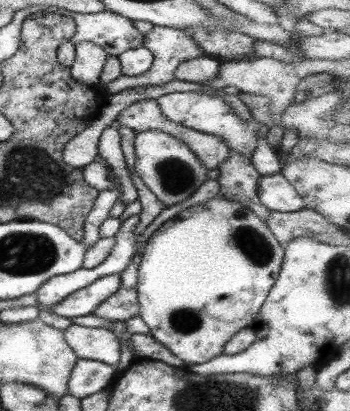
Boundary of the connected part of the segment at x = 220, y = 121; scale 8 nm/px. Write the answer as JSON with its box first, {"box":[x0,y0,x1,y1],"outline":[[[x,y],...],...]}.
{"box":[155,92,257,157],"outline":[[[174,92],[162,95],[155,101],[162,115],[168,121],[188,127],[191,130],[214,134],[222,138],[232,152],[238,152],[244,157],[249,157],[250,153],[254,152],[254,148],[256,148],[257,123],[253,119],[242,121],[233,109],[230,109],[230,105],[217,96],[200,92]]]}

